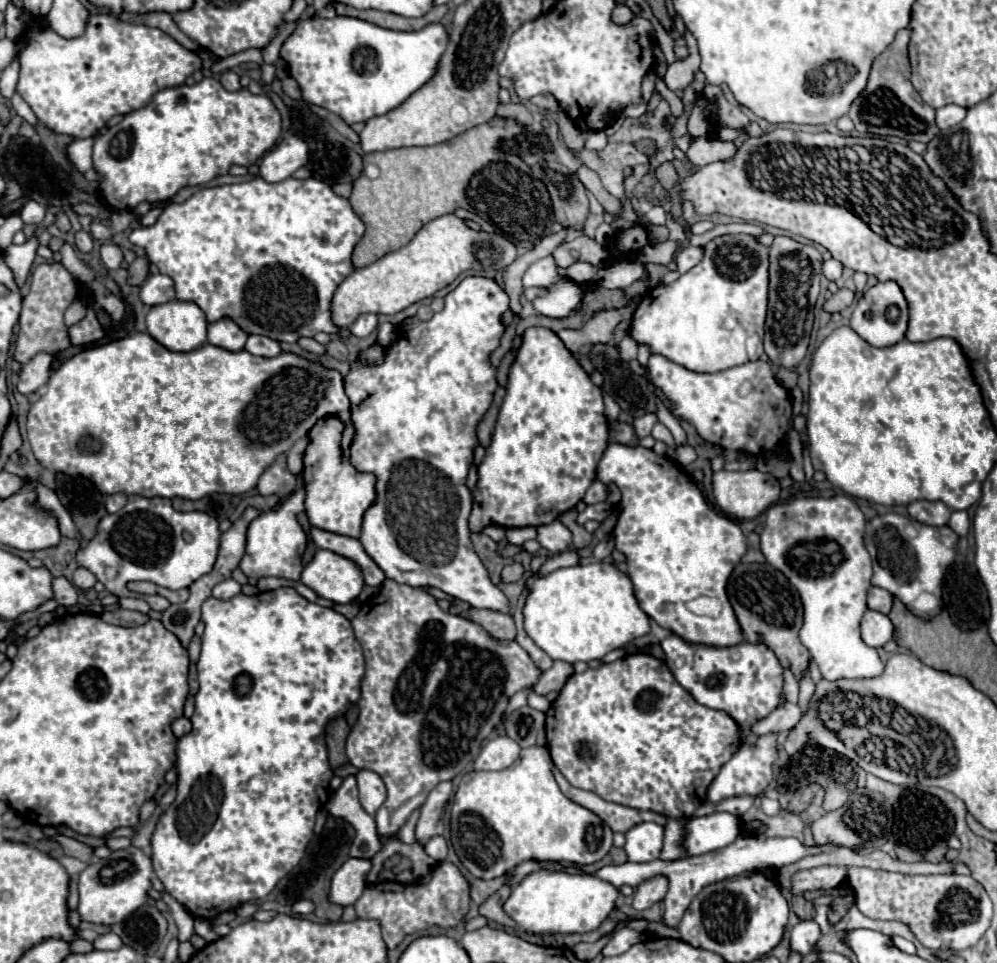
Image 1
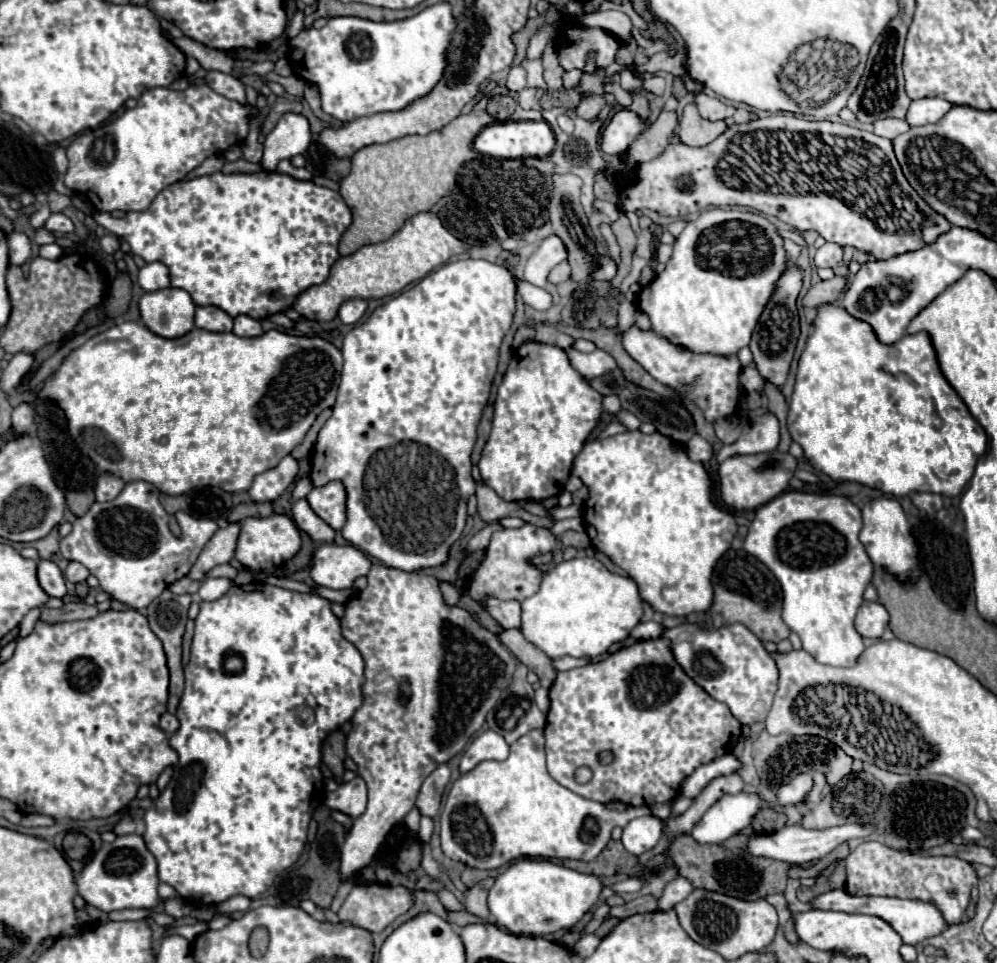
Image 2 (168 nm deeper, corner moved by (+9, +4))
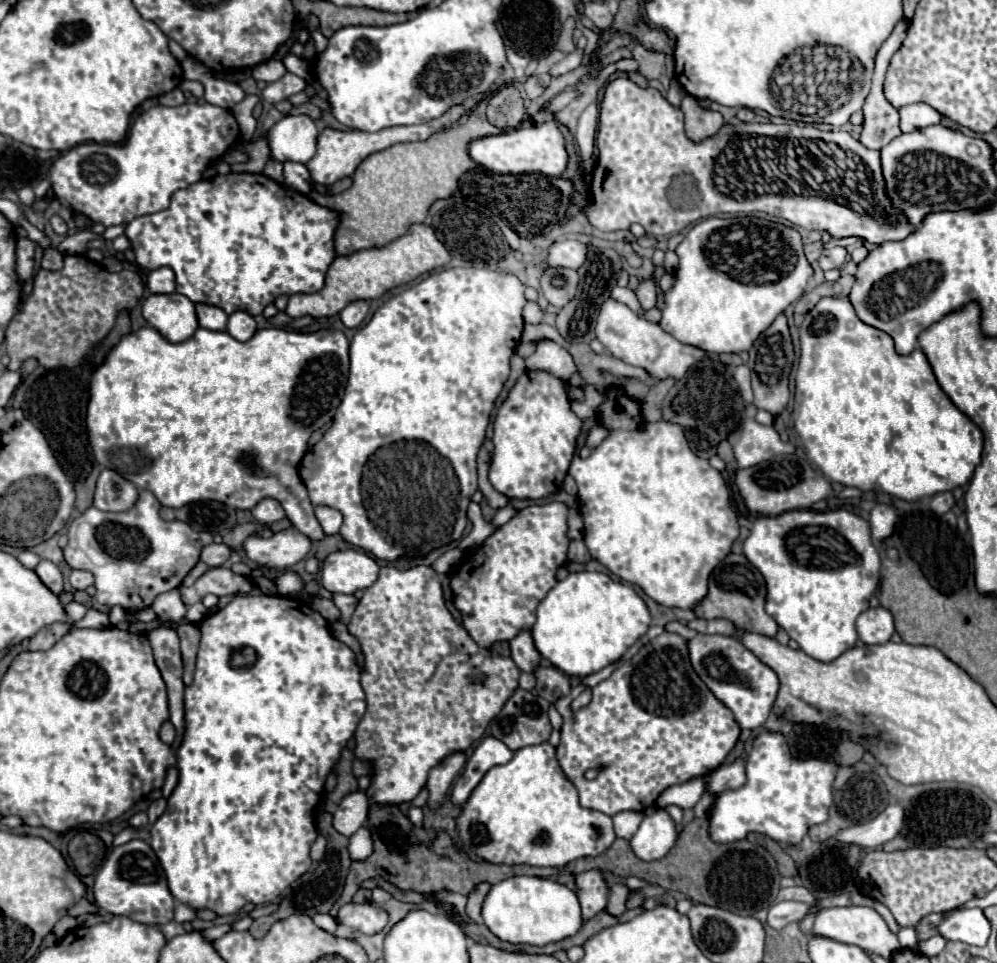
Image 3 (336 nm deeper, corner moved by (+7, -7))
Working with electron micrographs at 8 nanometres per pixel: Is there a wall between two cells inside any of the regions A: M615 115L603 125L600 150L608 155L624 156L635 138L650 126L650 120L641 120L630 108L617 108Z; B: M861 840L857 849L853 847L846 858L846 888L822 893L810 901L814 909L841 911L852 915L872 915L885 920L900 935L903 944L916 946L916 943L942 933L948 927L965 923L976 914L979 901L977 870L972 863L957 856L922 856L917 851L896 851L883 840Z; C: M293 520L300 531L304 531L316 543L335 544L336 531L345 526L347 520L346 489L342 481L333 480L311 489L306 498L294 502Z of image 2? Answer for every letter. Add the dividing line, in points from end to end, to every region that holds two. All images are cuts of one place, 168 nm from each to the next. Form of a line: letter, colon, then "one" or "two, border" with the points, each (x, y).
A: one
B: two, border (845, 889), (853, 895), (894, 896), (930, 902), (949, 926)
C: two, border (306, 498), (308, 506), (335, 531)

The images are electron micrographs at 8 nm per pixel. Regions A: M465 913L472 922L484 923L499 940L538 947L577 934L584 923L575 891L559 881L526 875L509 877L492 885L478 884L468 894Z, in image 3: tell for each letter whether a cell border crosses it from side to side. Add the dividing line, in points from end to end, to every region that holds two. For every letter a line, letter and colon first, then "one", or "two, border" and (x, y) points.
A: two, border (492, 885), (481, 904), (480, 915), (482, 922)

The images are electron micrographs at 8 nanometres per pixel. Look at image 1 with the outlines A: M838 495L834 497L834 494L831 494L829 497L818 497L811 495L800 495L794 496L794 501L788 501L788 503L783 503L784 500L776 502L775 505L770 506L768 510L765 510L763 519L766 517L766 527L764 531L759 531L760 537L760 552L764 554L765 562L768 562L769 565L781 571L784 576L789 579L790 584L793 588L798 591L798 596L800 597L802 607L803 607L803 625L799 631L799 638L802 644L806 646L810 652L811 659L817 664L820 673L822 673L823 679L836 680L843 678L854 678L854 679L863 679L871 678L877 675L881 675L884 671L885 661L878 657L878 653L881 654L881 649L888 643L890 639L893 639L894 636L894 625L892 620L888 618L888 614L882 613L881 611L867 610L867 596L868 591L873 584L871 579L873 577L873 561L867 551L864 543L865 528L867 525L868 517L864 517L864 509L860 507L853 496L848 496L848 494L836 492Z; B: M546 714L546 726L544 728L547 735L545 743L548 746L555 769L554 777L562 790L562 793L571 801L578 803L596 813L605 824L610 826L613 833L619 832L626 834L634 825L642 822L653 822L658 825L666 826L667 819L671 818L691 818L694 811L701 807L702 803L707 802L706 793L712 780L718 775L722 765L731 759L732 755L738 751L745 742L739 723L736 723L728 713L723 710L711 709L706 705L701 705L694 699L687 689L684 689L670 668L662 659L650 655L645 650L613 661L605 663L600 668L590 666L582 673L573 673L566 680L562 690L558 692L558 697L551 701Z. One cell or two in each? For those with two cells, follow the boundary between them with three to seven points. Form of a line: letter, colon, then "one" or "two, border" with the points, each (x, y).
A: two, border (866, 609), (860, 619), (861, 638), (869, 646), (880, 649)
B: two, border (556, 767), (573, 786), (592, 790), (606, 800), (634, 808), (653, 810), (667, 818)

